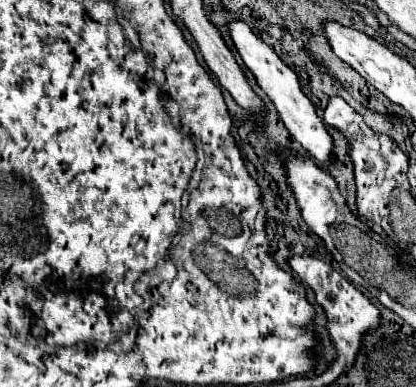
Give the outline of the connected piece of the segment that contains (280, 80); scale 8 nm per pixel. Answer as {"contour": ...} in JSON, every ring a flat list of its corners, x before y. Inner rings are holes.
{"contour":[[229,21,227,27,229,27,229,33,231,33,231,39,233,39,233,45,235,45,237,53,241,55,243,63,247,65,247,69,255,75,257,85,273,101,273,105,275,105,281,121,285,123,289,135,297,143,301,143,301,147,305,151,309,151,317,161,327,161,329,155,331,155,331,149,333,149,333,139,329,137,323,121,317,117,313,103,301,91,295,71,289,65,285,65,279,59,279,55,251,31,251,27,247,23,243,23,243,21]]}

